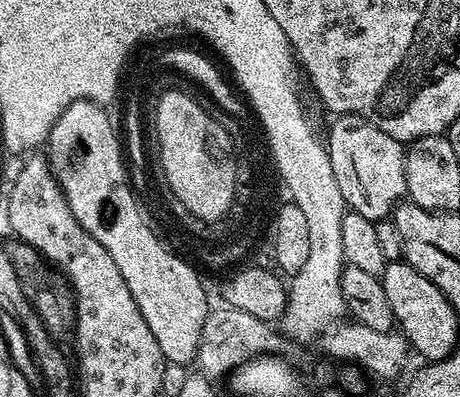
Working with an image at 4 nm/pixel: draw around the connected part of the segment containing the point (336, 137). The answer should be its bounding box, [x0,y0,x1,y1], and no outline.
[326,114,408,223]

